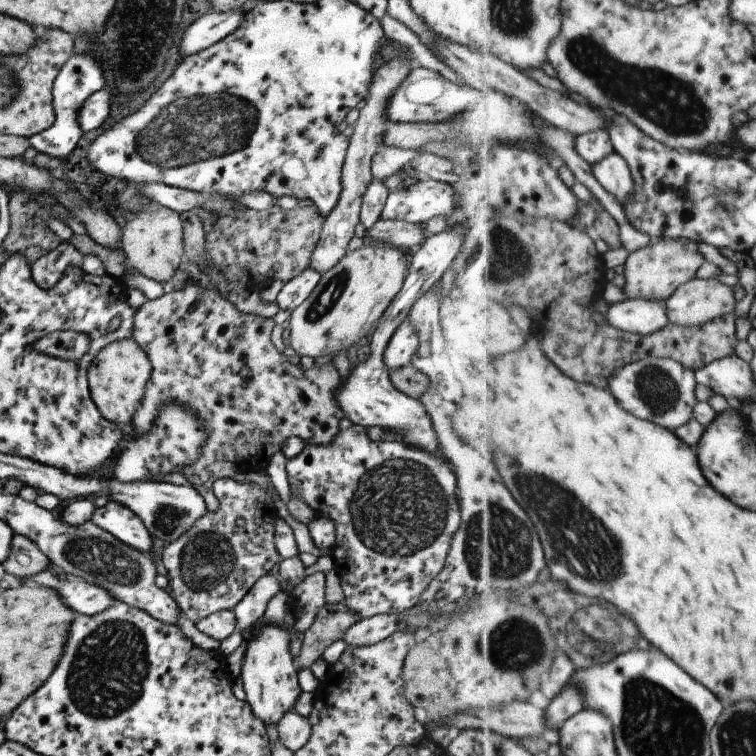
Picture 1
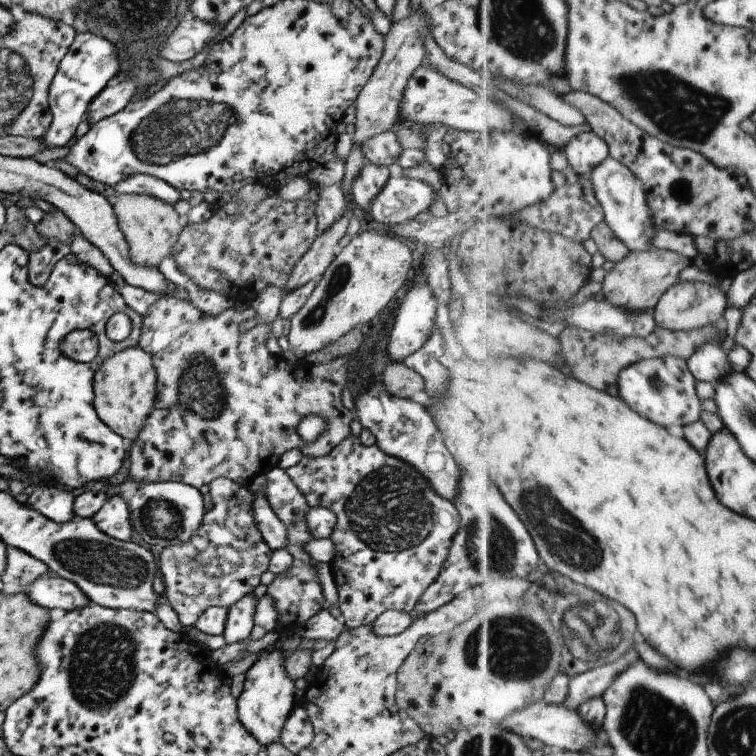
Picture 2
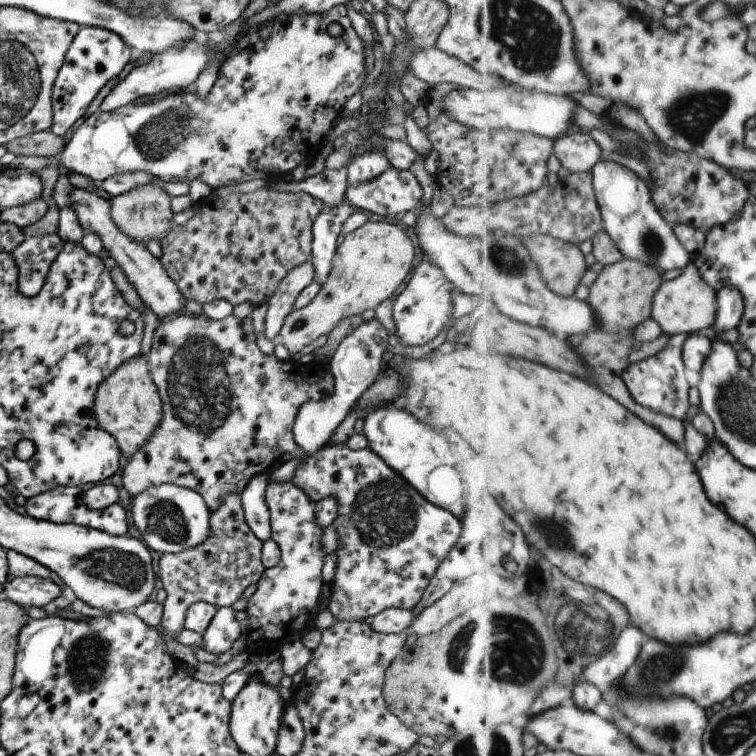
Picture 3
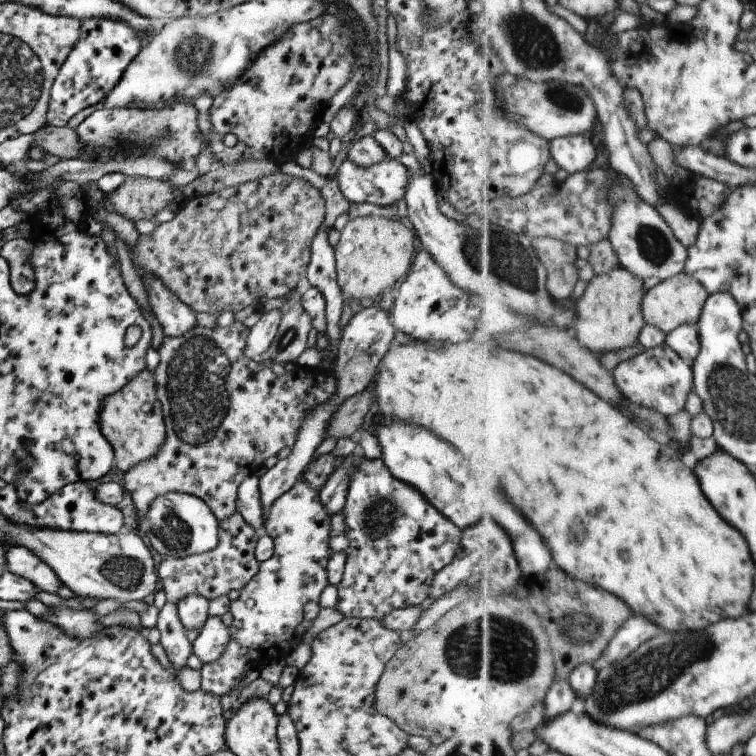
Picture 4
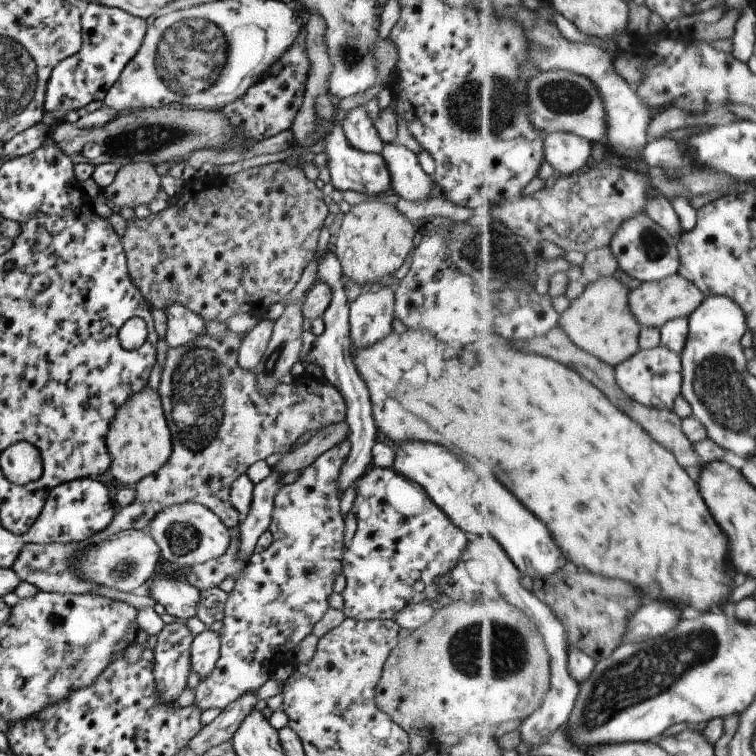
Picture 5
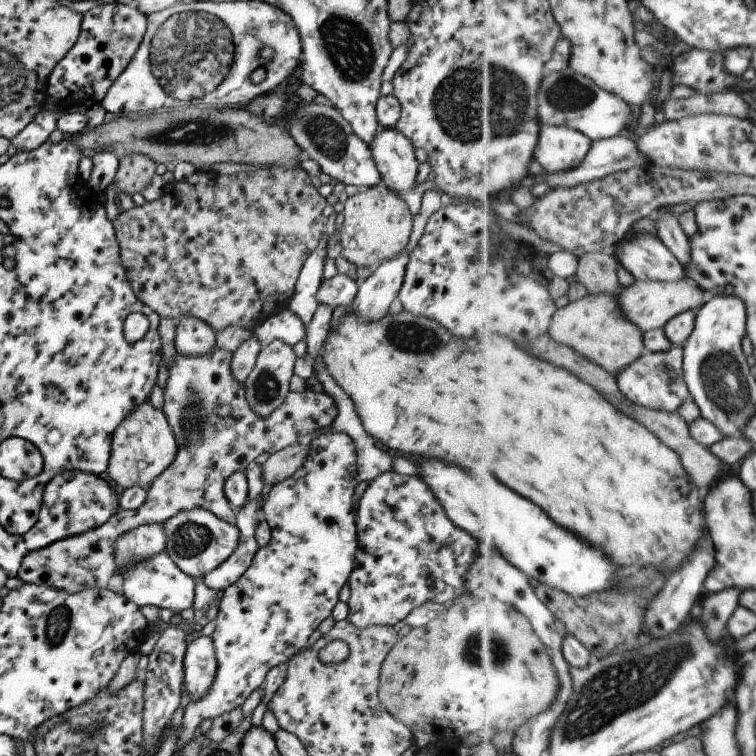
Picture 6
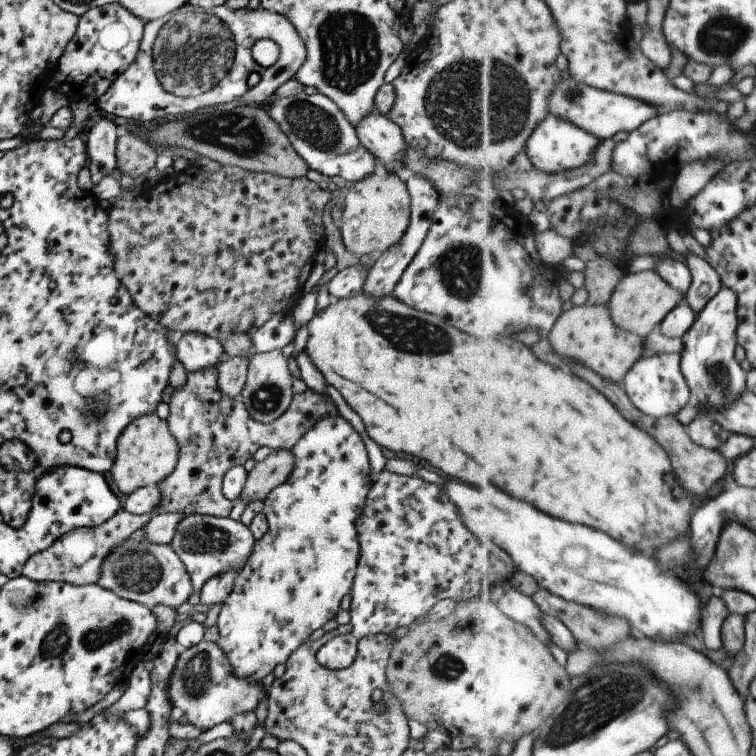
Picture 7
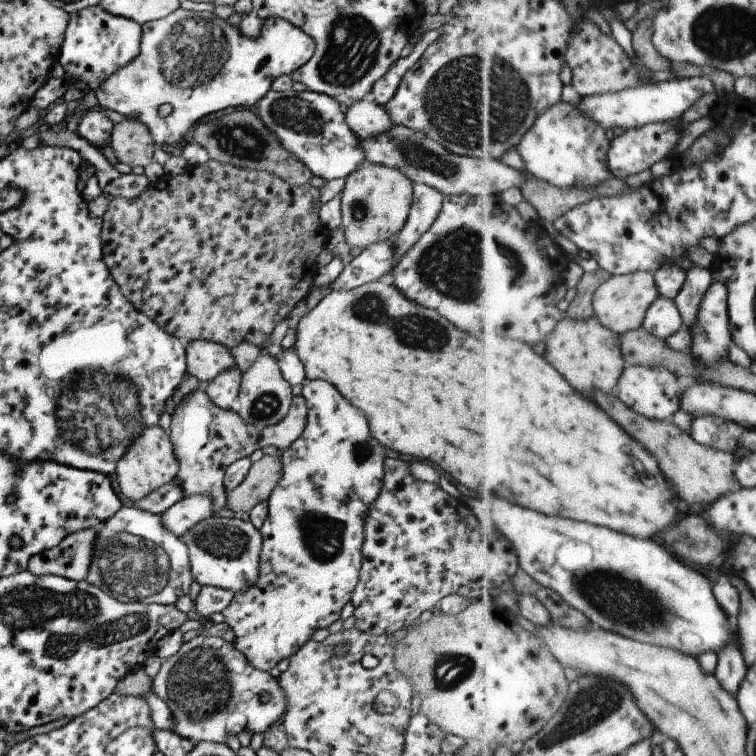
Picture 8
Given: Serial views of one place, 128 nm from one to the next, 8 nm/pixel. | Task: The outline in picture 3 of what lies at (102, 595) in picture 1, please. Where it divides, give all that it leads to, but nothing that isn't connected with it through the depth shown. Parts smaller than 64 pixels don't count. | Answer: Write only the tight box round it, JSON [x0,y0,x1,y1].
[3,577,64,609]

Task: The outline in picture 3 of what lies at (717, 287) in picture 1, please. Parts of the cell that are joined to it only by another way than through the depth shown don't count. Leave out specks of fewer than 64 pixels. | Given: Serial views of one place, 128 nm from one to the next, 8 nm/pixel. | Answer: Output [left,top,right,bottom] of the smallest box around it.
[652,260,717,336]

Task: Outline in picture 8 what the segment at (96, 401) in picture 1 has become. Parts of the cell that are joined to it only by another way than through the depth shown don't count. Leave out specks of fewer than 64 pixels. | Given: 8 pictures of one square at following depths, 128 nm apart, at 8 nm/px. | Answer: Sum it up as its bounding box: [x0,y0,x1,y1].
[114,425,177,502]

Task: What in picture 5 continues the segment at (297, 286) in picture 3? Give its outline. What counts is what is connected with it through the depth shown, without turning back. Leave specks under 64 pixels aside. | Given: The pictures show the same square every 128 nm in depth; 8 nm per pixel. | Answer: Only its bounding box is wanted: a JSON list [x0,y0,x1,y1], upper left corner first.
[236,319,273,370]

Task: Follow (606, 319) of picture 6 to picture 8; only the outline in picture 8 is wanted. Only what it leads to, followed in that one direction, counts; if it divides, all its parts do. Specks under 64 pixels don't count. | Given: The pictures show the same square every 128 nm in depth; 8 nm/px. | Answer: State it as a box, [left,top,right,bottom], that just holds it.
[545,317,625,396]

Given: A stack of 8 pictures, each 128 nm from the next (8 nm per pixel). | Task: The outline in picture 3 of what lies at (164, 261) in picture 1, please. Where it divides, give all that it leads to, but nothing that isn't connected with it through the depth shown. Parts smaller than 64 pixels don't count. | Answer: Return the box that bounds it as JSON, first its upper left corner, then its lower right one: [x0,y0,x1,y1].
[110,184,173,246]

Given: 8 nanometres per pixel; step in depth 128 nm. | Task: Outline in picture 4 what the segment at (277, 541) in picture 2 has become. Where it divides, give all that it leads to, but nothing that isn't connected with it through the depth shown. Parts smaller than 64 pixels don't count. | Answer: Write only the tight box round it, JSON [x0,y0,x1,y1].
[235,474,264,534]

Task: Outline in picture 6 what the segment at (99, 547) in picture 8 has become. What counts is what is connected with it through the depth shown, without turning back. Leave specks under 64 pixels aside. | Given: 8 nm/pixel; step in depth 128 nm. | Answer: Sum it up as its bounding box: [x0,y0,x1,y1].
[115,553,195,613]

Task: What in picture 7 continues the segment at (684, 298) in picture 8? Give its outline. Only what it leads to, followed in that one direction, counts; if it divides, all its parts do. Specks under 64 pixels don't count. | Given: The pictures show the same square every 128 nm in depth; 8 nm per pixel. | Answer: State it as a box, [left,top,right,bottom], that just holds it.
[682,252,725,313]

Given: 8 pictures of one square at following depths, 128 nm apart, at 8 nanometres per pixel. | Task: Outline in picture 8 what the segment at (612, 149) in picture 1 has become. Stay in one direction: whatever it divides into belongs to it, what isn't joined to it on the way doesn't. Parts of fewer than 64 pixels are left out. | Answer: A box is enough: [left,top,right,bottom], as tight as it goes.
[516,102,615,188]

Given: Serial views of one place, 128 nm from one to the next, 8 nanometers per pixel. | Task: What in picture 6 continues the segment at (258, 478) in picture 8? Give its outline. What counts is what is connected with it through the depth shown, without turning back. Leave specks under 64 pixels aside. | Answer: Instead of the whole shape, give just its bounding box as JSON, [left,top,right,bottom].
[261,440,310,485]

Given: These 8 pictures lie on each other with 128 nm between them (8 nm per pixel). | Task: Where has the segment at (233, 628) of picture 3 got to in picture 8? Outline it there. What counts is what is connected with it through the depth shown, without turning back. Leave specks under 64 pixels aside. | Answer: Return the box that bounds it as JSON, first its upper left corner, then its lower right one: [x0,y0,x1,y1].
[149,636,289,745]

